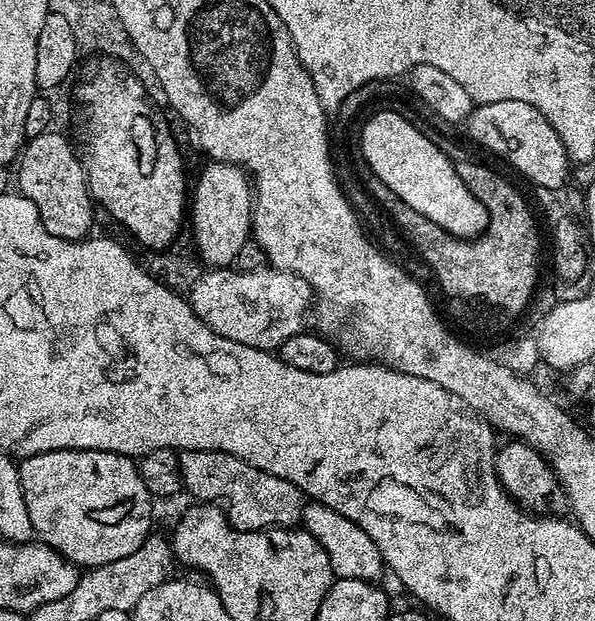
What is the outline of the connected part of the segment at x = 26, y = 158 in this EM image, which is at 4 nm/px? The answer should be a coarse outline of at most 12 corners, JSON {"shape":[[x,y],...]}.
{"shape":[[61,134],[17,158],[17,189],[49,235],[81,241],[93,208],[83,162]]}

